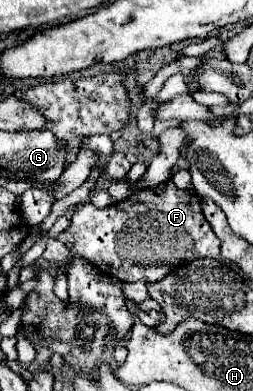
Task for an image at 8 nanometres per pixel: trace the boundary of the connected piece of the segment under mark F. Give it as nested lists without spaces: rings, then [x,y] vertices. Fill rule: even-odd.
[[[172,180],[162,182],[156,188],[138,190],[130,194],[126,200],[116,202],[102,210],[94,208],[94,204],[78,204],[74,208],[72,222],[66,228],[66,234],[76,258],[86,258],[100,272],[120,282],[136,282],[136,280],[158,282],[162,280],[162,276],[166,276],[168,272],[174,272],[174,268],[180,268],[184,262],[190,262],[202,256],[216,258],[220,254],[220,240],[202,214],[200,198],[188,190],[176,188]]]

